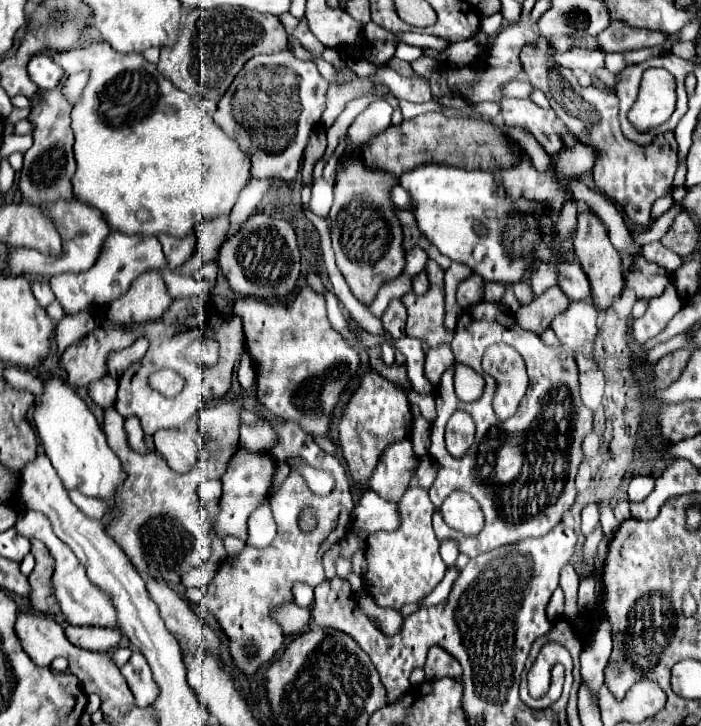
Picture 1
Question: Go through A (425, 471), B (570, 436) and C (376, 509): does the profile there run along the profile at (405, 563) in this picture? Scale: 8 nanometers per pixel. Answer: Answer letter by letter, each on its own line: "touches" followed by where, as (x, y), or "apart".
A: touches (420, 486)
B: touches (431, 516)
C: touches (392, 530)

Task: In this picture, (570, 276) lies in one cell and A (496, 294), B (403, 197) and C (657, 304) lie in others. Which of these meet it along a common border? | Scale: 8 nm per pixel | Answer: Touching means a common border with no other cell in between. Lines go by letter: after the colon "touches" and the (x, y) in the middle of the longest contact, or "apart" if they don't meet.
A: apart
B: apart
C: apart

